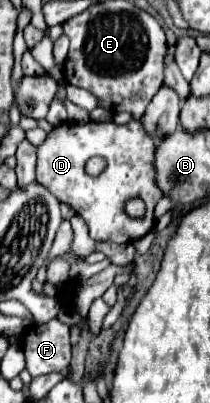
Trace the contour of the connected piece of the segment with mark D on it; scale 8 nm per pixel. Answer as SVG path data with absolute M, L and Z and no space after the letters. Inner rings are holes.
M130 121L126 125L110 123L64 123L56 127L54 133L38 147L38 165L36 165L36 179L46 183L54 195L62 203L68 203L90 227L90 237L100 241L114 241L114 243L132 243L142 235L150 233L156 217L154 207L156 201L162 197L162 191L154 187L154 141L144 131L140 121ZM100 155L108 161L108 167L102 175L90 177L84 171L84 165L90 157ZM130 197L140 197L146 203L146 217L144 219L130 219L124 213L124 203Z

